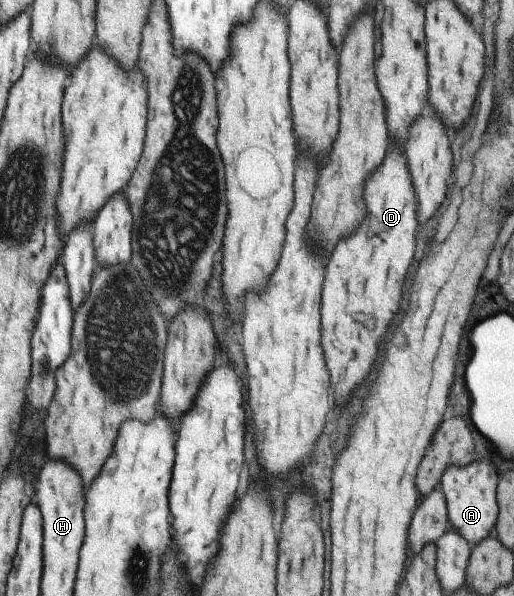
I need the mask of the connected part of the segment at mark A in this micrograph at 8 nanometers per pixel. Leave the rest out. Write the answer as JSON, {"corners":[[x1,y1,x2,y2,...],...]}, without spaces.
{"corners":[[475,460,466,467,448,467,441,475,439,487,446,502,449,527,471,547,492,534,498,515,497,481,498,473,490,463]]}

